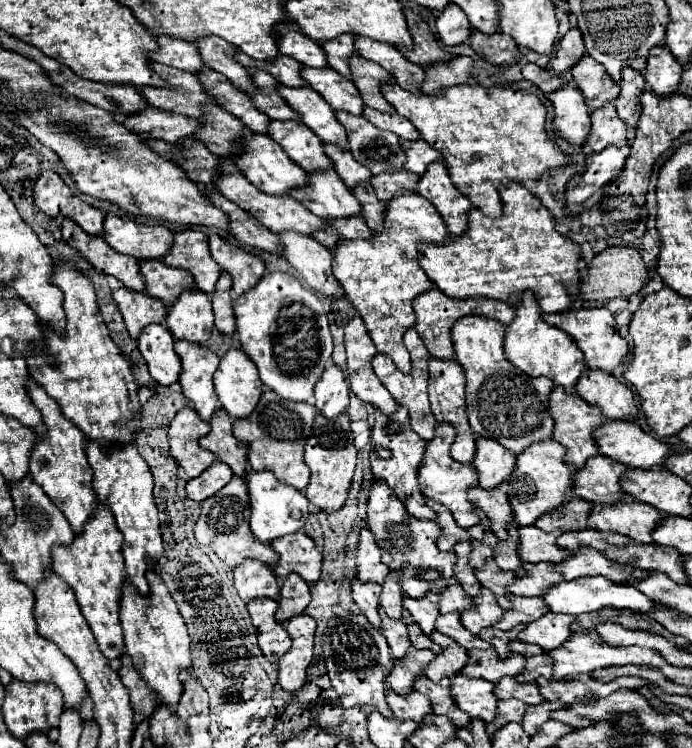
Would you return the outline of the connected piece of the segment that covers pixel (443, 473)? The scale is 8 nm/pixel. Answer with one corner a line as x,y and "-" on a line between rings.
439,423
435,429
433,441
427,443
427,451
425,451
425,457
423,457
421,467
419,467
419,487
427,499
443,503
453,513
459,527
469,529
481,521
475,515
475,505
467,499
469,489
477,487
477,469
473,465
457,465
457,461
453,461
453,457
449,453
453,441
455,441
453,425

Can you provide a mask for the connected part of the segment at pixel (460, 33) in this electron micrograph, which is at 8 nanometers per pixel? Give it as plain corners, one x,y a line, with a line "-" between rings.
447,3
447,7
437,15
435,25
437,25
439,39
445,45
463,43
471,35
471,25
469,25
465,13
461,13
461,9
457,9
457,5
453,5
453,3

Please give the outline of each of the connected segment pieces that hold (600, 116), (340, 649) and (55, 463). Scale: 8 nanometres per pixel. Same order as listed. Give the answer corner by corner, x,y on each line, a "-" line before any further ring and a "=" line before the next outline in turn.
605,103
591,113
591,133
587,137
587,145
593,151
601,151
609,145
621,147
625,141
625,123
617,117
613,103
=
351,611
349,617
333,617
327,623
321,643
323,643
327,673
329,673
333,689
337,691
341,699
341,705
345,709
371,705
385,719
391,719
393,713
385,701
385,693
387,693
385,677
393,671
395,661
389,653
389,645
385,637
381,635
381,631
373,629
373,625
369,625
365,615
361,615
359,611
=
29,381
29,397
33,397
33,403
41,411
43,421
47,425
47,435
43,439
37,439
35,449
31,453
29,475
37,485
43,487
47,497
61,509
73,533
81,533
83,525
97,509
97,497
91,487
93,471
85,455
85,437
81,437
81,431
73,427
71,421
65,421
65,417
61,417
61,409
57,409
57,403
35,381

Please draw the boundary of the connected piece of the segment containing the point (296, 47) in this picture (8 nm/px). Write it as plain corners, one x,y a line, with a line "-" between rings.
279,23
277,35
279,35
279,51
283,55
293,57
307,67
329,67
323,47
305,33
293,31
291,25
287,23

